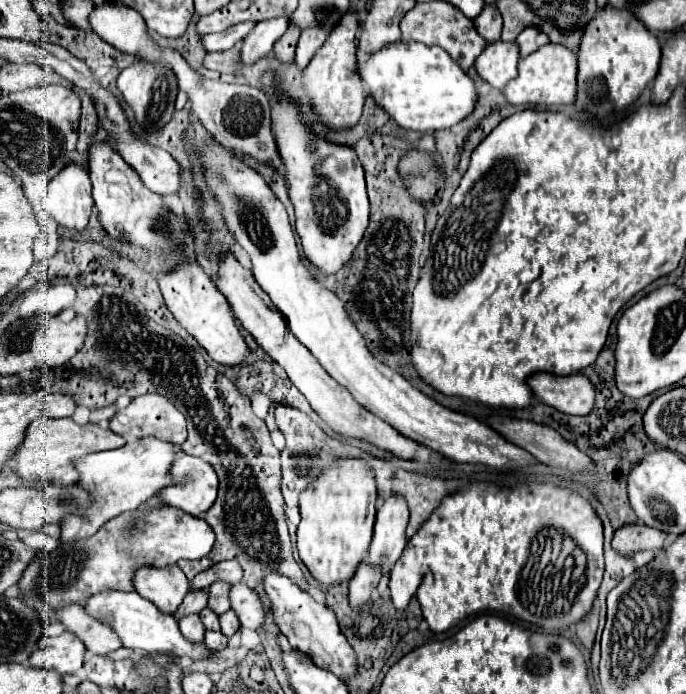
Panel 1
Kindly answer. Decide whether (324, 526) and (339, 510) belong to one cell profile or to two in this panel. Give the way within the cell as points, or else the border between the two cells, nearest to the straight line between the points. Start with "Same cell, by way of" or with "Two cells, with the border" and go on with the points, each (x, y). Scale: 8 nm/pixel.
Same cell, by way of (324, 521)

